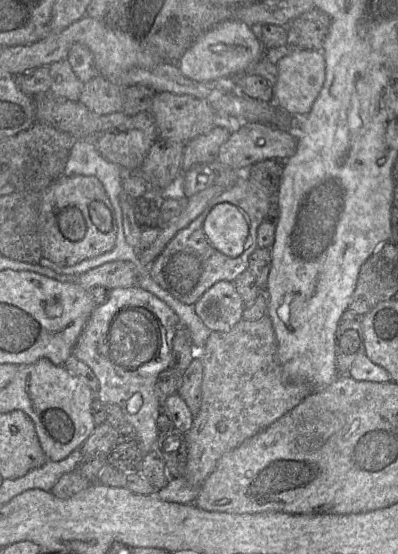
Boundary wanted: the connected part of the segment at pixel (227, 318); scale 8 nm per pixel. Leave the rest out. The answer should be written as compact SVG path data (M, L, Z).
M227 281L212 285L193 308L210 332L228 332L242 319L245 310L233 282Z

